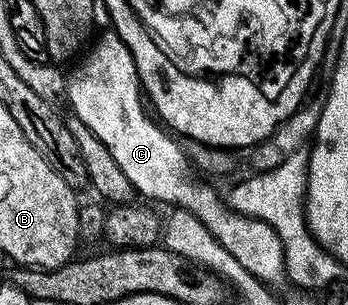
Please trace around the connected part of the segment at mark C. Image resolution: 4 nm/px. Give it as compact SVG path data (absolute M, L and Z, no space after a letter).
M103 32L99 35L101 35L99 39L98 37L94 39L95 47L93 42L90 49L82 55L83 63L75 70L76 78L67 82L67 101L71 111L85 124L85 128L93 132L93 136L97 136L97 140L101 140L101 144L105 144L105 148L109 148L109 156L113 156L117 168L121 168L121 172L129 176L129 184L136 195L144 194L145 197L156 198L159 202L172 202L172 207L187 210L193 216L197 216L197 220L201 220L201 224L209 228L209 232L219 241L221 248L225 248L225 252L229 252L233 260L241 264L241 268L248 270L253 277L268 287L275 288L279 281L282 283L287 269L283 259L281 236L277 236L277 232L273 232L269 224L256 218L247 218L231 209L224 199L223 202L219 199L218 192L209 183L202 182L207 180L197 176L191 160L181 150L178 141L150 113L147 115L143 111L145 98L141 93L139 73L129 48L125 48L125 44L121 44L121 40L113 32Z

